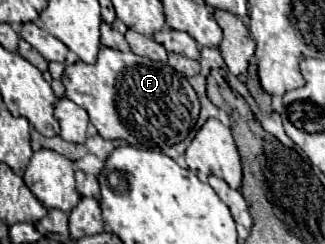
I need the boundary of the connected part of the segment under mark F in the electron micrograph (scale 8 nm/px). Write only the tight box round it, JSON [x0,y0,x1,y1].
[62,47,200,147]

